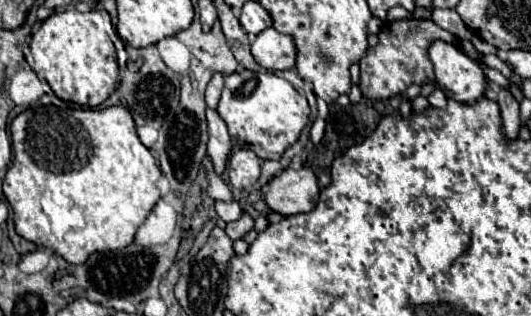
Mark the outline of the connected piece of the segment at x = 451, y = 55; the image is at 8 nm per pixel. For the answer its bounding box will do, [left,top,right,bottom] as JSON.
[428,41,486,103]

